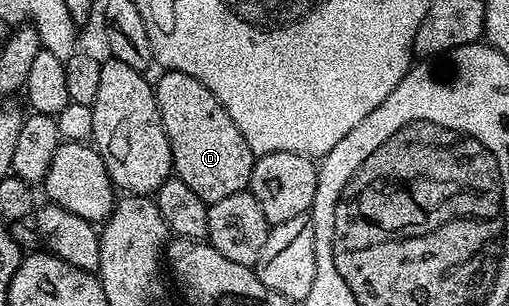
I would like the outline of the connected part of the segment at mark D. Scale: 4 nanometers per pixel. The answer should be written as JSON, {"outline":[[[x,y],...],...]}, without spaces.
{"outline":[[[165,70],[160,80],[155,80],[156,108],[160,110],[160,120],[166,129],[166,137],[172,150],[172,170],[175,178],[186,181],[186,186],[206,204],[222,201],[222,197],[230,197],[230,193],[249,190],[252,182],[252,164],[254,156],[250,145],[246,145],[246,137],[234,125],[230,113],[222,109],[218,97],[202,85],[202,81],[194,81],[181,71]]]}

